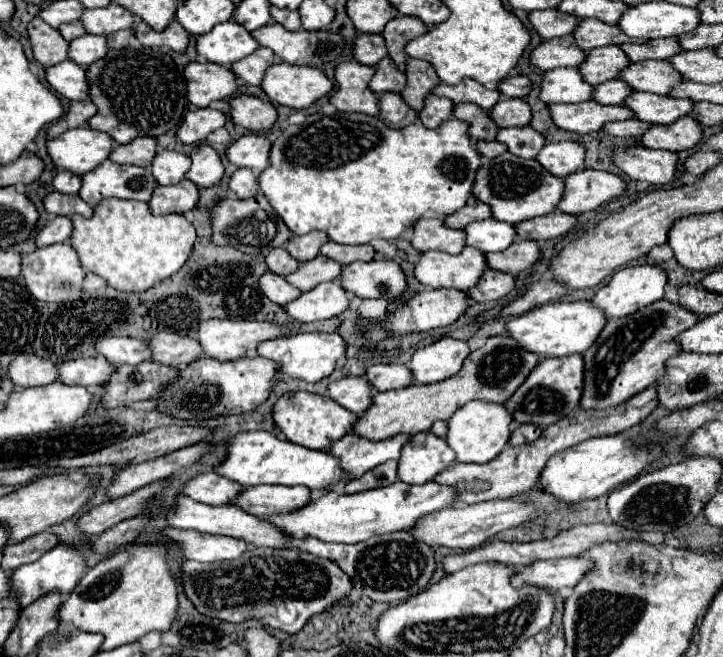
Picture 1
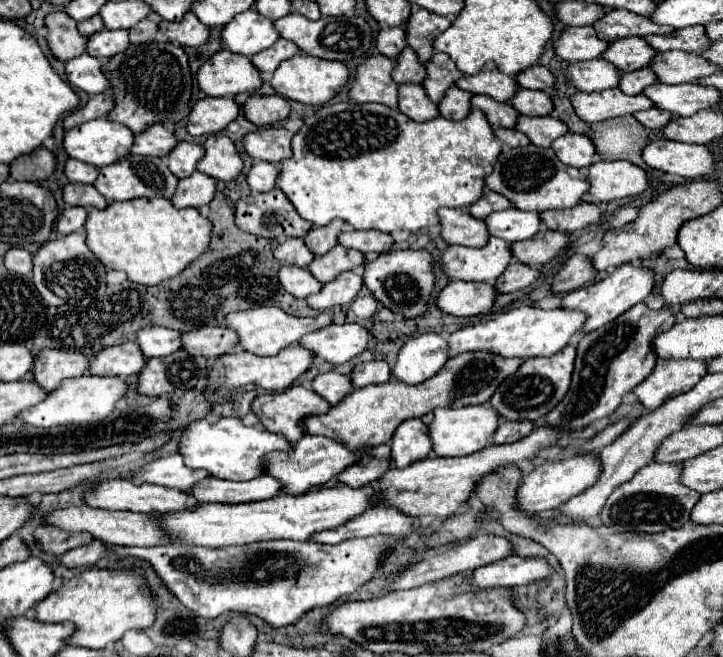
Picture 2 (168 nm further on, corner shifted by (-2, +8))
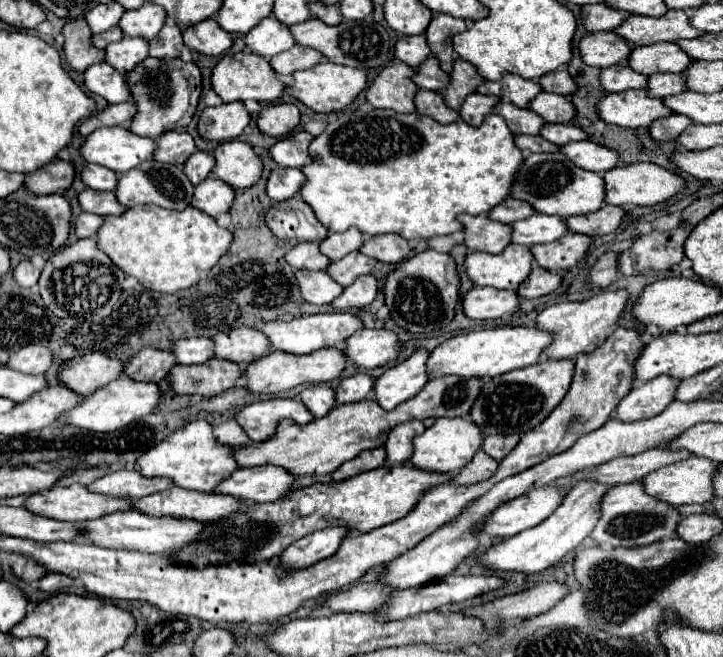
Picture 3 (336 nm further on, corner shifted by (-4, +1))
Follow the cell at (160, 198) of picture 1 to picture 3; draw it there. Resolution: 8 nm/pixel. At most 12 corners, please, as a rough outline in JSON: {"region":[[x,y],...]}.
{"region":[[208,178],[196,186],[192,206],[208,216],[230,210],[234,188]]}

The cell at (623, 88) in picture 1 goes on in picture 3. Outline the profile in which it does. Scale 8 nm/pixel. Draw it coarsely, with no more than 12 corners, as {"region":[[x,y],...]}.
{"region":[[652,74],[648,78],[650,96],[682,94],[688,90],[684,74]]}

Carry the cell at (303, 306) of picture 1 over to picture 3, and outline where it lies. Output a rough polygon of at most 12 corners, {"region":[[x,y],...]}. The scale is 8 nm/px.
{"region":[[372,274],[350,284],[334,308],[364,308],[378,294]]}

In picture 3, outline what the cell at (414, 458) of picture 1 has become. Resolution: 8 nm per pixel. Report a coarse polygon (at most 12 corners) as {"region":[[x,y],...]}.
{"region":[[404,422],[388,432],[386,464],[404,464],[422,422]]}

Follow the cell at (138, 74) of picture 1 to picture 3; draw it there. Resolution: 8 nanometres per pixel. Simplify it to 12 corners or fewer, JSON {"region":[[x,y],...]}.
{"region":[[148,58],[126,74],[130,132],[158,138],[196,112],[202,72]]}

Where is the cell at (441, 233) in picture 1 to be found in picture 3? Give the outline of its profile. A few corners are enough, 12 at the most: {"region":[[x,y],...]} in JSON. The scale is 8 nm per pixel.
{"region":[[460,214],[470,250],[500,254],[512,226],[488,216]]}

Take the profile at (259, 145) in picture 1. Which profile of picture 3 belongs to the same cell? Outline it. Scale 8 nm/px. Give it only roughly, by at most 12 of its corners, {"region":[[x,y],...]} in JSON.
{"region":[[294,132],[270,148],[278,166],[312,164],[308,132]]}

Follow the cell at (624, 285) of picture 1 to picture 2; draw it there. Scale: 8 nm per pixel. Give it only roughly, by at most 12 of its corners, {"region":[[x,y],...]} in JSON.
{"region":[[620,265],[562,297],[588,313],[582,333],[614,321],[654,289],[654,269]]}

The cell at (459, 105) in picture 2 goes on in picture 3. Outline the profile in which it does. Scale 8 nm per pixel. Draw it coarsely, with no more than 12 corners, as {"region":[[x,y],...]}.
{"region":[[474,92],[460,108],[470,126],[480,126],[500,102]]}

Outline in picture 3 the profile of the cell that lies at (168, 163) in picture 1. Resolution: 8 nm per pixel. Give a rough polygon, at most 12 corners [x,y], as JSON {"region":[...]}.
{"region":[[198,150],[184,164],[184,172],[198,186],[210,176],[216,160]]}

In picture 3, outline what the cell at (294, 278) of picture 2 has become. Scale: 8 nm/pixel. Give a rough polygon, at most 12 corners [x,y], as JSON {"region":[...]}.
{"region":[[298,270],[304,300],[330,304],[344,292],[326,270]]}

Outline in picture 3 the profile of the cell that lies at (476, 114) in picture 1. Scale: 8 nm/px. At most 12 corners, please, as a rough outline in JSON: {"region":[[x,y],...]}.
{"region":[[510,102],[494,108],[516,136],[538,134],[546,124],[536,112]]}

